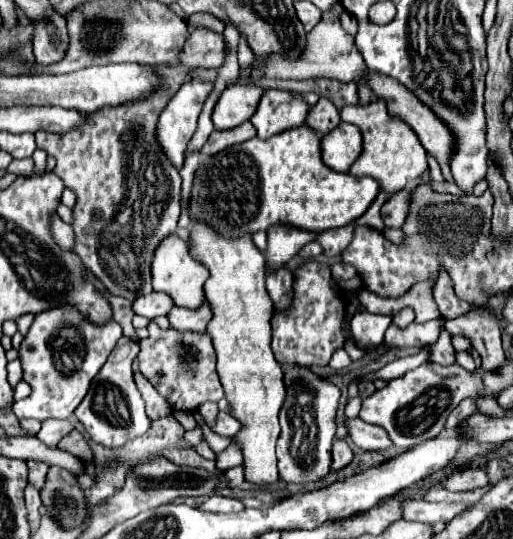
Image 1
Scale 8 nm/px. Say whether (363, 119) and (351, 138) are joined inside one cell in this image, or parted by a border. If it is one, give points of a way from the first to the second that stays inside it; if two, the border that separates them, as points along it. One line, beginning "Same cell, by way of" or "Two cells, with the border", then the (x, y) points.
Two cells, with the border (341, 121), (358, 127), (363, 137), (362, 154), (352, 165), (349, 172)

